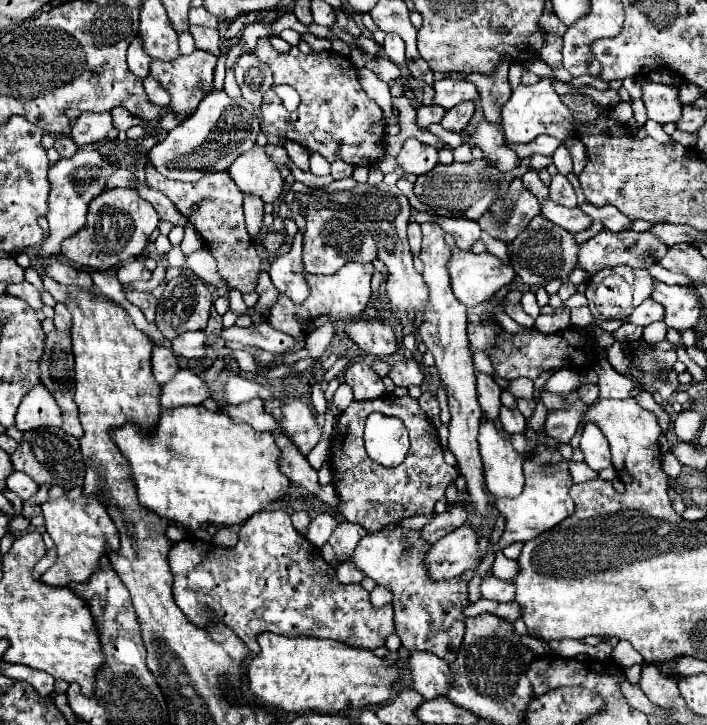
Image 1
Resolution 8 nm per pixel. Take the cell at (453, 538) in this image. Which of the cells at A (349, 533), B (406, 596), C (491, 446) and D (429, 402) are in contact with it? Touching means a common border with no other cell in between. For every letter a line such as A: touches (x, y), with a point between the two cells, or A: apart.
A: apart
B: touches (427, 569)
C: apart
D: apart

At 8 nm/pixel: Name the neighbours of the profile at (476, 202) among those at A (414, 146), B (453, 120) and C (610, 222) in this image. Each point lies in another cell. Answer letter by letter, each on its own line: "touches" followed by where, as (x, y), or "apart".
A: touches (429, 170)
B: apart
C: apart

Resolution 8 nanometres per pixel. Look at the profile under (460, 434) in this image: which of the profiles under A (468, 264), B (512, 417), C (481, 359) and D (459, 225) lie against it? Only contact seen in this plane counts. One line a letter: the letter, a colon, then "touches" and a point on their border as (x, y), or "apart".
A: touches (450, 280)
B: apart
C: touches (473, 362)
D: touches (439, 225)

